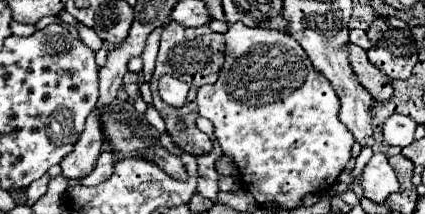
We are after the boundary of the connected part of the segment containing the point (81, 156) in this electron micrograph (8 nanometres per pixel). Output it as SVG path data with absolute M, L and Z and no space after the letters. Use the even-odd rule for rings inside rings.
M95 108L93 114L87 118L85 130L77 140L73 154L69 154L69 158L61 162L61 176L67 180L89 176L101 154L101 144L103 138L101 138L101 126L97 126L97 108Z

